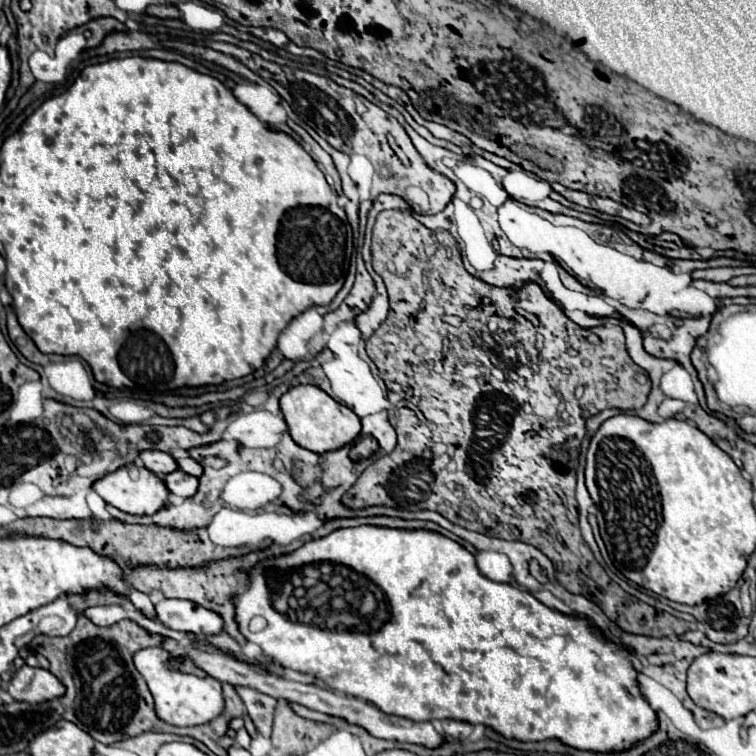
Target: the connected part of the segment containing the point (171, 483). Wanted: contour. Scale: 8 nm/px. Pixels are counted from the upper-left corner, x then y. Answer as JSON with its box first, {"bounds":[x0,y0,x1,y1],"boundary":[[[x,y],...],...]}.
{"bounds":[164,470,198,498],"boundary":[[[174,470],[174,472],[164,476],[164,484],[172,494],[186,498],[186,496],[194,494],[194,488],[198,488],[198,478],[190,476],[182,470]]]}

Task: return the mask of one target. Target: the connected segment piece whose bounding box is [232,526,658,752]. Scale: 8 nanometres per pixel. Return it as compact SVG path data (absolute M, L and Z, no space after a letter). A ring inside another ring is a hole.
M380 526L340 528L330 532L324 538L302 544L294 552L260 562L250 570L246 570L244 574L248 578L248 584L240 590L240 594L232 596L232 604L234 604L234 620L238 624L238 630L248 642L258 644L262 652L268 658L276 660L282 668L292 668L302 674L312 674L314 678L330 686L334 692L342 692L372 702L376 708L380 708L386 714L402 716L414 722L424 722L434 718L438 720L456 718L474 726L476 724L490 726L492 730L500 732L506 738L516 738L522 742L540 742L544 738L558 738L572 748L590 750L590 752L622 752L634 748L638 740L650 736L650 732L654 732L654 728L658 726L656 712L646 704L646 700L638 690L636 684L638 672L634 664L628 660L626 648L608 642L604 632L594 628L582 616L566 616L562 612L544 606L530 592L520 590L514 584L500 584L488 580L486 576L480 574L476 566L476 558L464 546L438 532L430 532L422 528L398 530L398 528L380 528ZM252 616L264 616L268 626L262 632L252 634L248 630L248 622Z

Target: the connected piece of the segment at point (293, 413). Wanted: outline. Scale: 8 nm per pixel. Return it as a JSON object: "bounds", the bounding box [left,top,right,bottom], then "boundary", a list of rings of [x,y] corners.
{"bounds":[280,386,360,454],"boundary":[[[294,386],[280,398],[280,410],[284,414],[284,420],[288,424],[288,434],[292,440],[316,454],[332,452],[342,448],[344,444],[350,444],[360,434],[360,418],[346,408],[344,404],[330,398],[324,390],[318,386]]]}

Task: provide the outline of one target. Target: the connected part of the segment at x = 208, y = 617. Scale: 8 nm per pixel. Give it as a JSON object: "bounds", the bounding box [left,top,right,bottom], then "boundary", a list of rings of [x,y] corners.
{"bounds":[156,600,222,634],"boundary":[[[162,600],[156,606],[156,620],[170,630],[184,630],[194,634],[220,634],[222,620],[198,604],[186,604],[186,600]]]}

